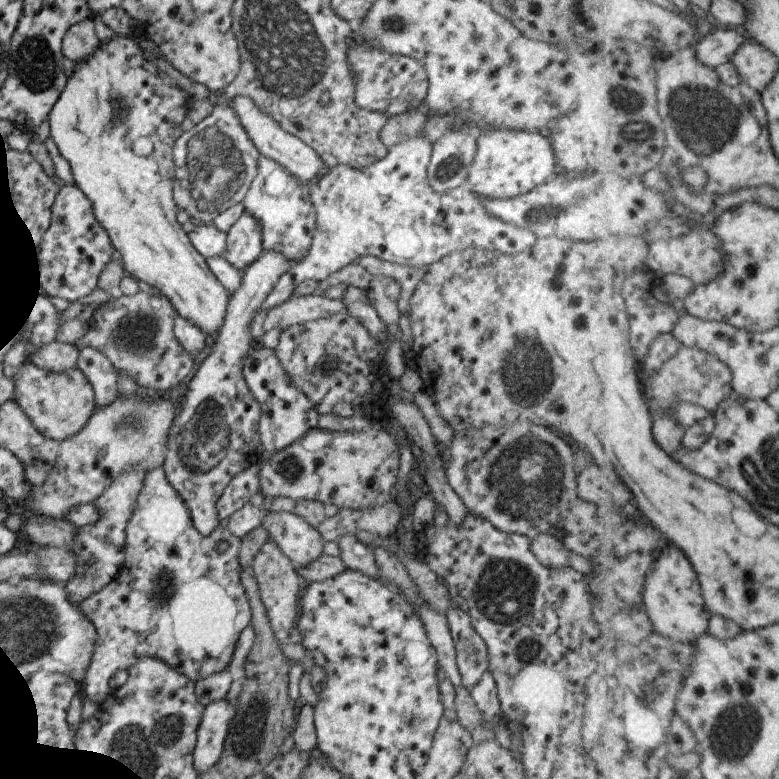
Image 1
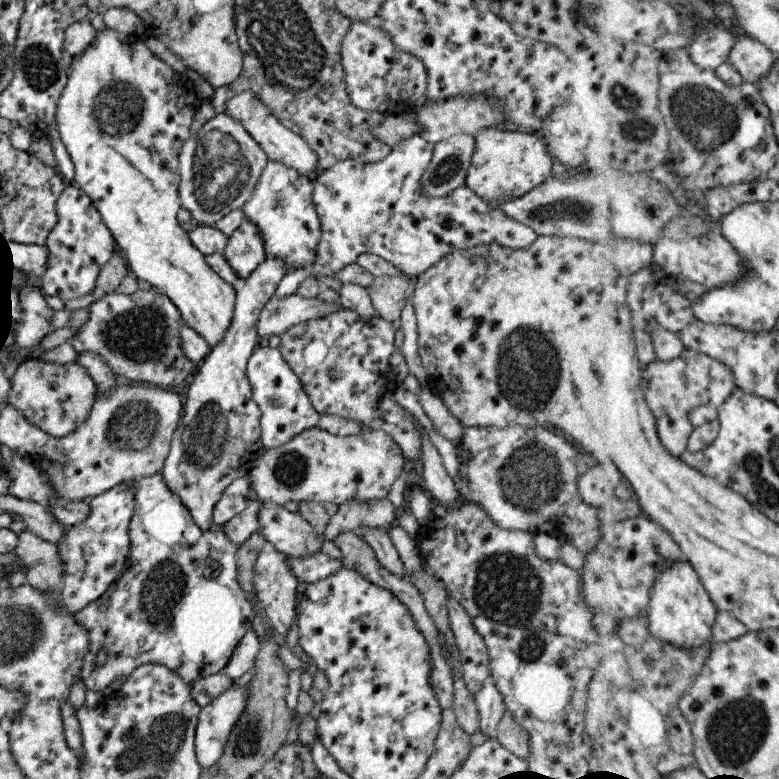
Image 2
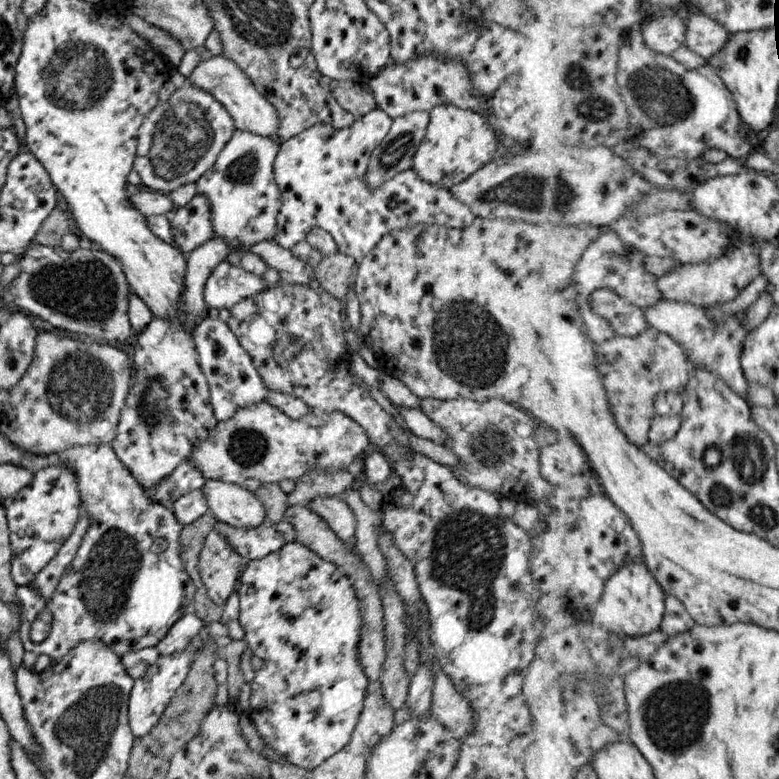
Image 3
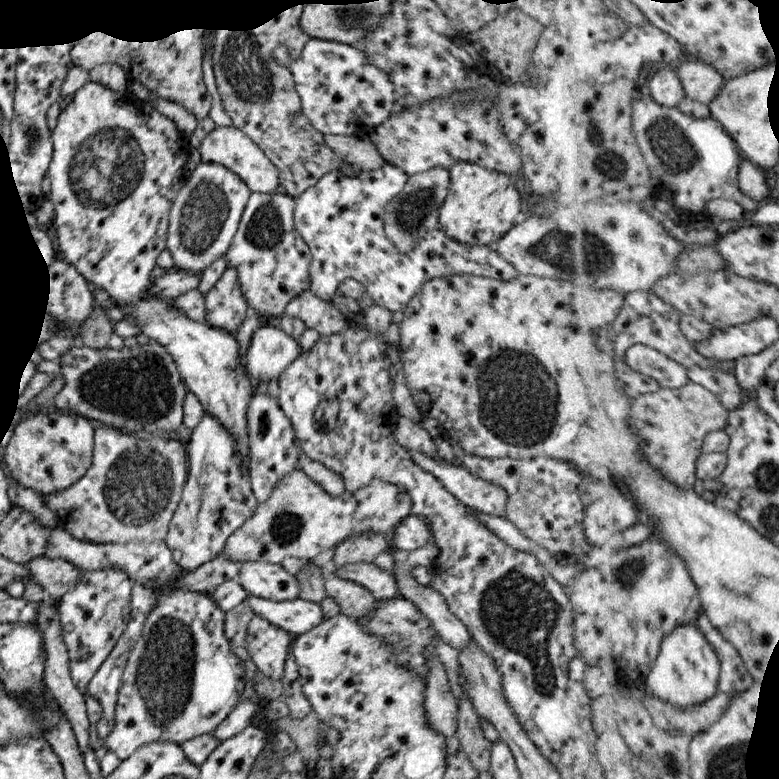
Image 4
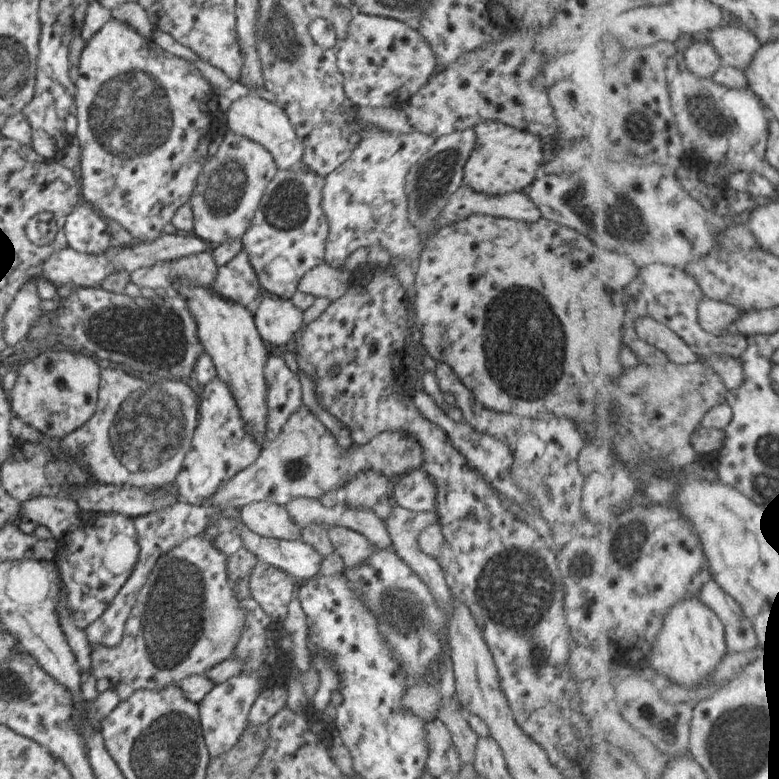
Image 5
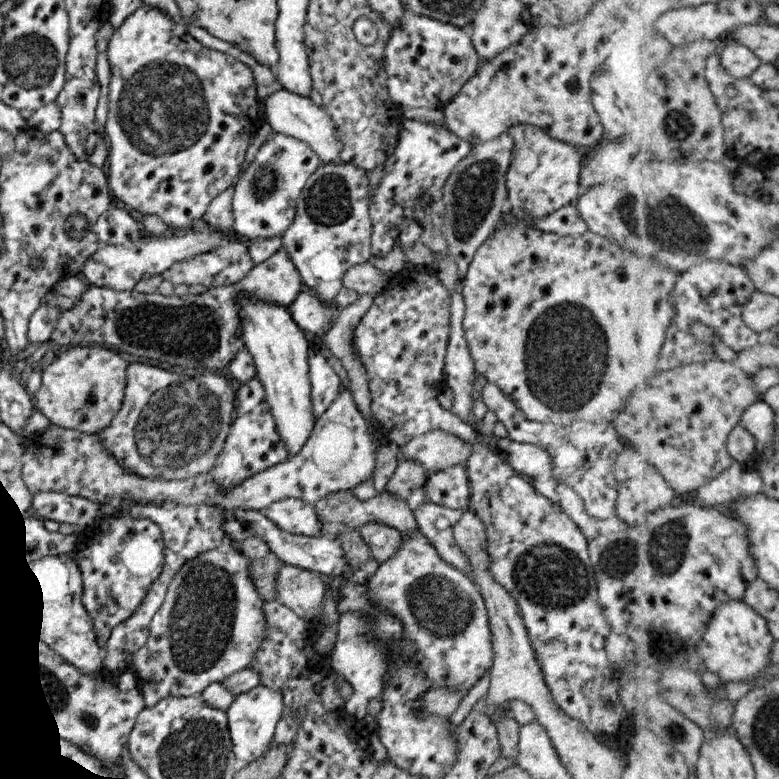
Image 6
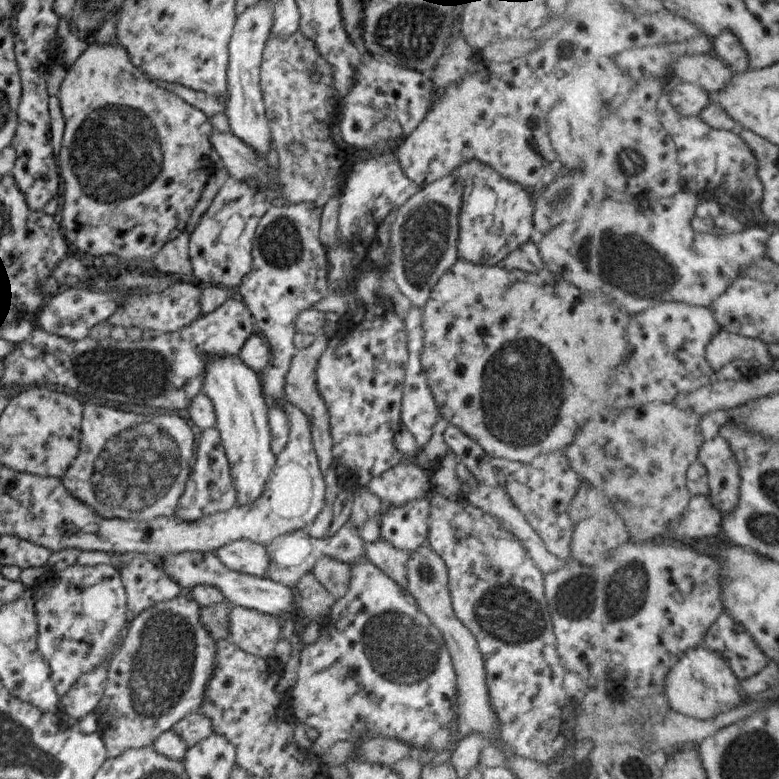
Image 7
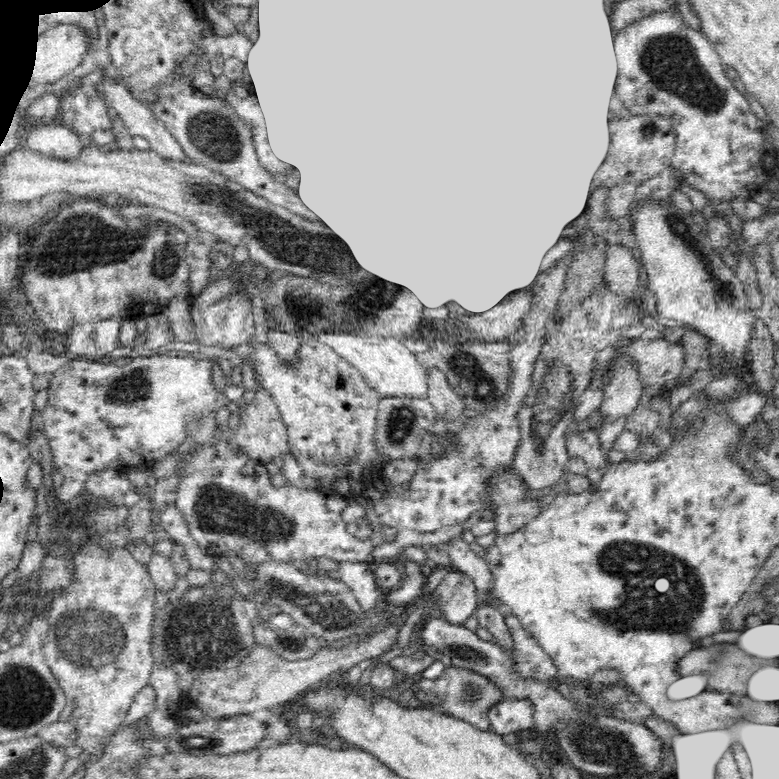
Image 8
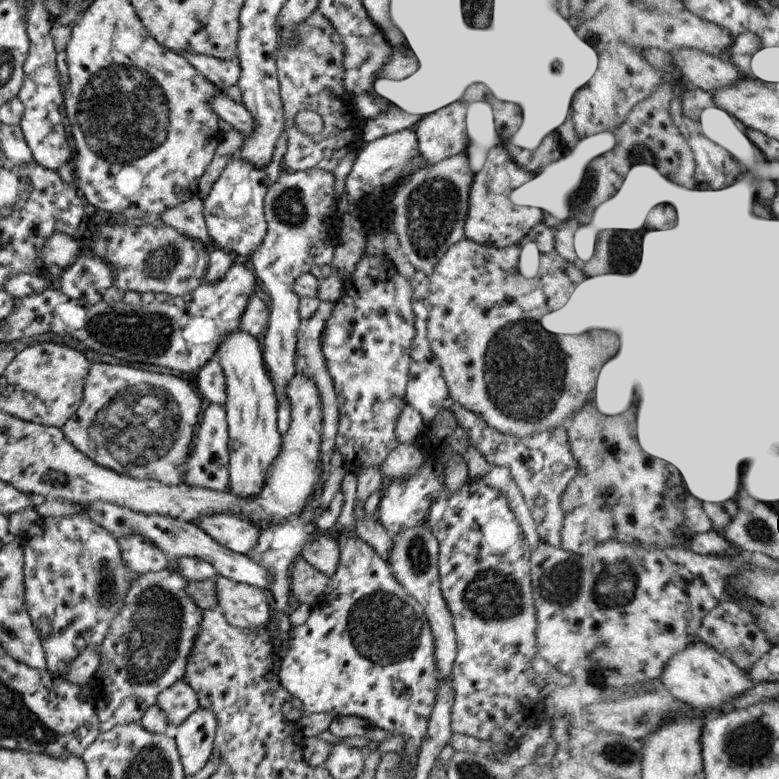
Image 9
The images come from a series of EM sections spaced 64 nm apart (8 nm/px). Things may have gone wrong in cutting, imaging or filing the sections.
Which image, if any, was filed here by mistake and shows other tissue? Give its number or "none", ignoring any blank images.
8

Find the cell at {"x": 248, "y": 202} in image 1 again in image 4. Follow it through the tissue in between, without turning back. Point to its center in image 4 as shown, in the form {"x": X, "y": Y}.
{"x": 271, "y": 262}

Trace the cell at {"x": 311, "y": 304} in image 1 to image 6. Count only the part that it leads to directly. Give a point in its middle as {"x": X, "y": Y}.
{"x": 308, "y": 313}

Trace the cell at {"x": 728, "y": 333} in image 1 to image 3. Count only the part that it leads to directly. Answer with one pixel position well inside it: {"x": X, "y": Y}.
{"x": 722, "y": 348}

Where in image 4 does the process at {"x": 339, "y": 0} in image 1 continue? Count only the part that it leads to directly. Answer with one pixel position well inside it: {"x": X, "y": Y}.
{"x": 339, "y": 12}

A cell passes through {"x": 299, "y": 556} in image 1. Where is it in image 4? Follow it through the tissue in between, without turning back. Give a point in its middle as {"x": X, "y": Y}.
{"x": 268, "y": 581}

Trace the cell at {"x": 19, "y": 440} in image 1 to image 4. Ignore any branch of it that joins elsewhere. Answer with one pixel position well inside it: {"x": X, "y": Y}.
{"x": 132, "y": 490}

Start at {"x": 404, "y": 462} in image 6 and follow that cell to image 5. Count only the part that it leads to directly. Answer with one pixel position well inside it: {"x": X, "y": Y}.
{"x": 366, "y": 490}

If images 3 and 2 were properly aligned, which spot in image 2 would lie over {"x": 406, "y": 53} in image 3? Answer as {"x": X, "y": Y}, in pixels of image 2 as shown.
{"x": 445, "y": 79}

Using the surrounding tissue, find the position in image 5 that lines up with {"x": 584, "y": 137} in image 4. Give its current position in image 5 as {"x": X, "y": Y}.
{"x": 613, "y": 99}

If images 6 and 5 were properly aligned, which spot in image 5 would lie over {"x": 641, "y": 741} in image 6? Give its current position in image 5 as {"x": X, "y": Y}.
{"x": 600, "y": 759}

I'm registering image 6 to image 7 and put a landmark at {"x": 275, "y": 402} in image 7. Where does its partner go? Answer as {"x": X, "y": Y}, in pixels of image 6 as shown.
{"x": 320, "y": 359}

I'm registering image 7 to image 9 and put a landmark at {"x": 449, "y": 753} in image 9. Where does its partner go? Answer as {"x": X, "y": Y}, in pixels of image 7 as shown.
{"x": 485, "y": 774}

